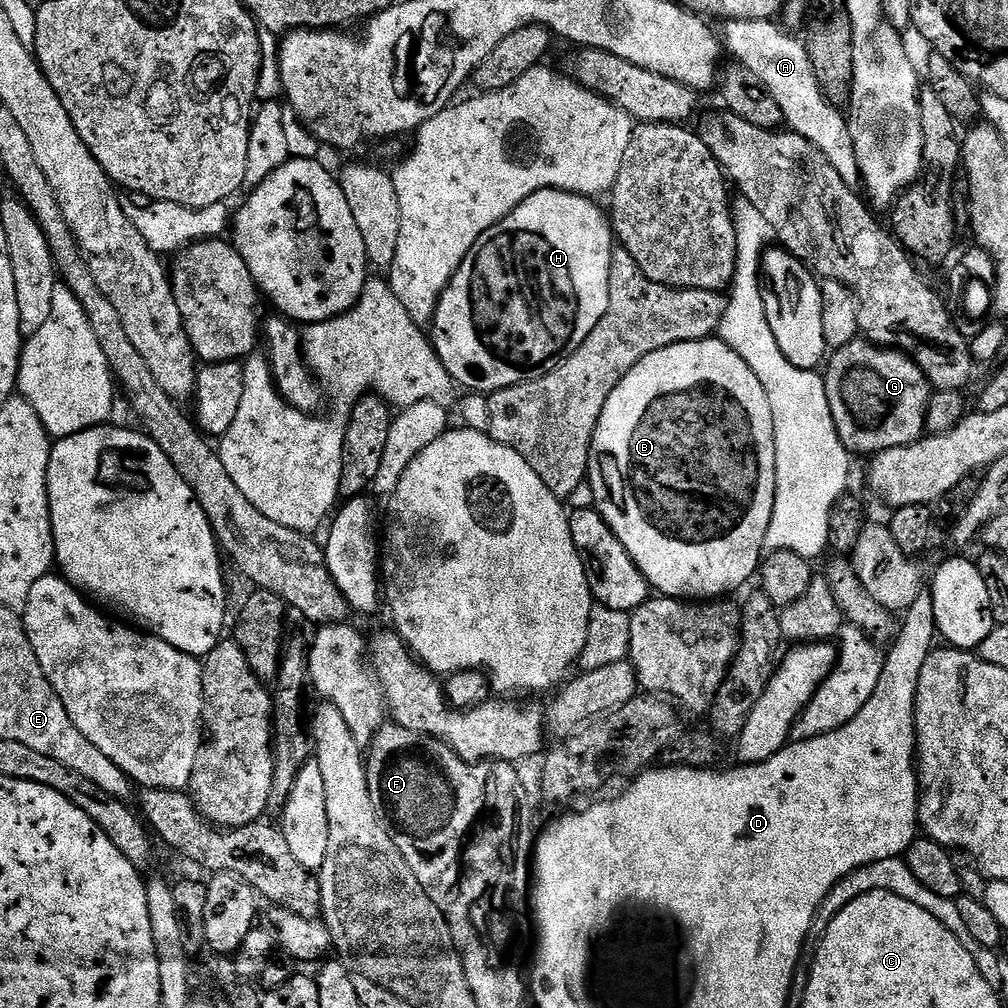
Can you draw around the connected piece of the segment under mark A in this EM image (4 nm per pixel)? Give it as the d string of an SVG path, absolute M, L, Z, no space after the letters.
M725 20L722 27L722 44L732 51L739 67L750 70L758 77L758 82L774 94L778 106L782 106L784 124L814 145L821 154L838 170L838 175L846 186L859 189L861 176L854 141L848 128L845 113L827 100L815 77L813 63L810 62L808 45L803 39L795 40L779 23L772 20Z

